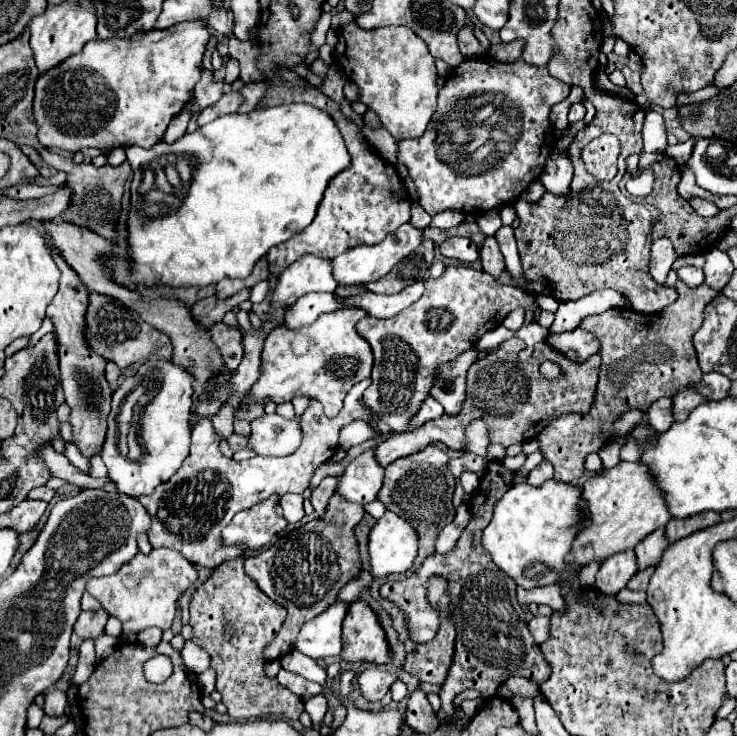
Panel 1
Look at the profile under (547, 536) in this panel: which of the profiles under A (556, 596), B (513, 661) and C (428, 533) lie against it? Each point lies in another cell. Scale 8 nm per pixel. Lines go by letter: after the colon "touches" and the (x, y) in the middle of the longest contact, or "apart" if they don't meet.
A: touches (535, 587)
B: touches (485, 547)
C: apart

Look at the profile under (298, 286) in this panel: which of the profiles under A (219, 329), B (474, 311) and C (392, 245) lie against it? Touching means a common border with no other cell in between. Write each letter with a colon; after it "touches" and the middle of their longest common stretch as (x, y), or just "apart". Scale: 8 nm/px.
A: apart
B: apart
C: touches (332, 274)

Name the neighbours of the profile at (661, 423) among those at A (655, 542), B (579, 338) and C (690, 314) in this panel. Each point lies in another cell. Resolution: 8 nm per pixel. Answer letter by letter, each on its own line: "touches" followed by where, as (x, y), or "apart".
A: apart
B: apart
C: touches (658, 400)

